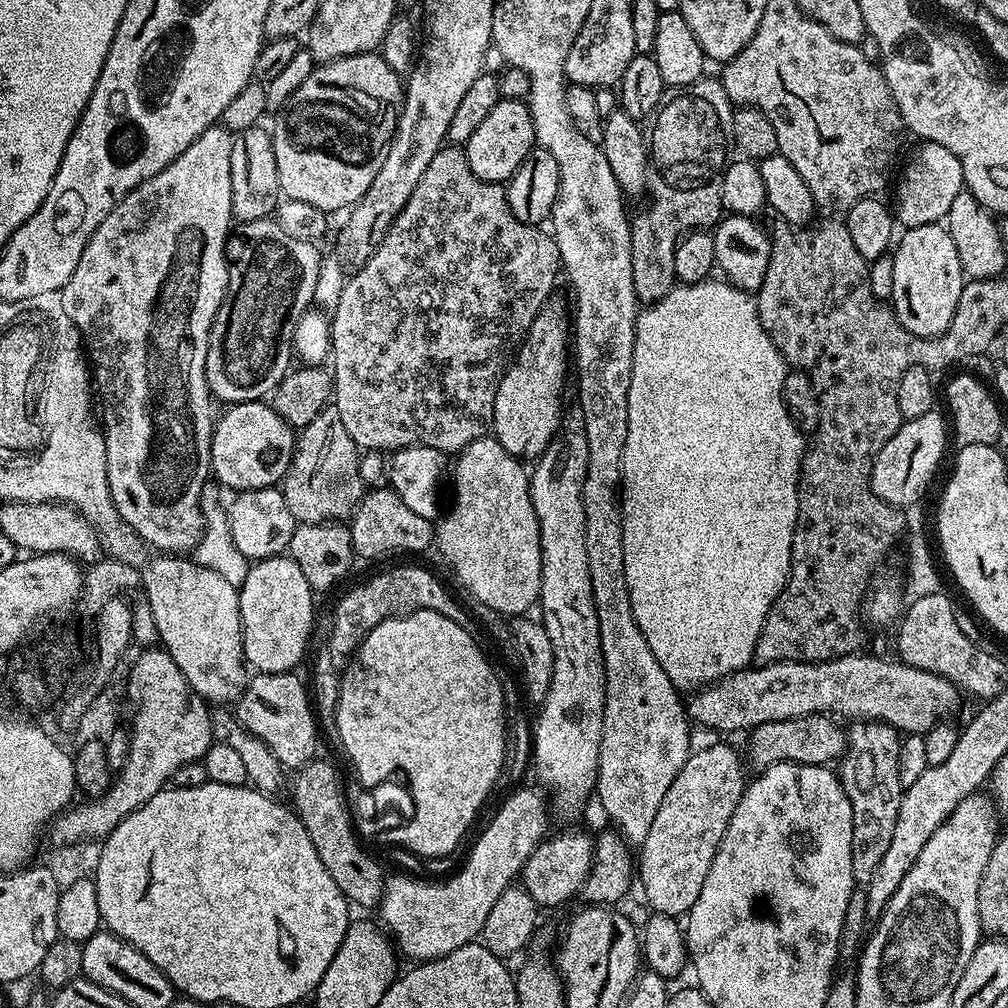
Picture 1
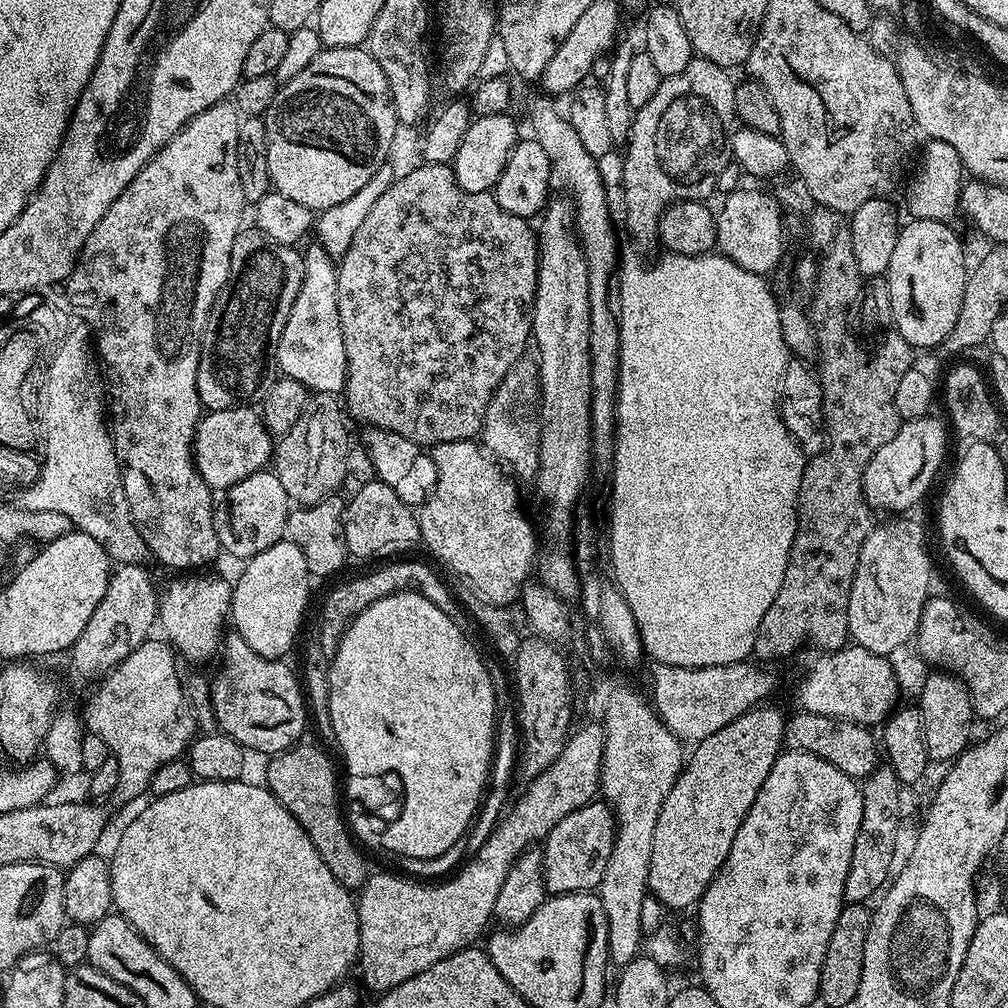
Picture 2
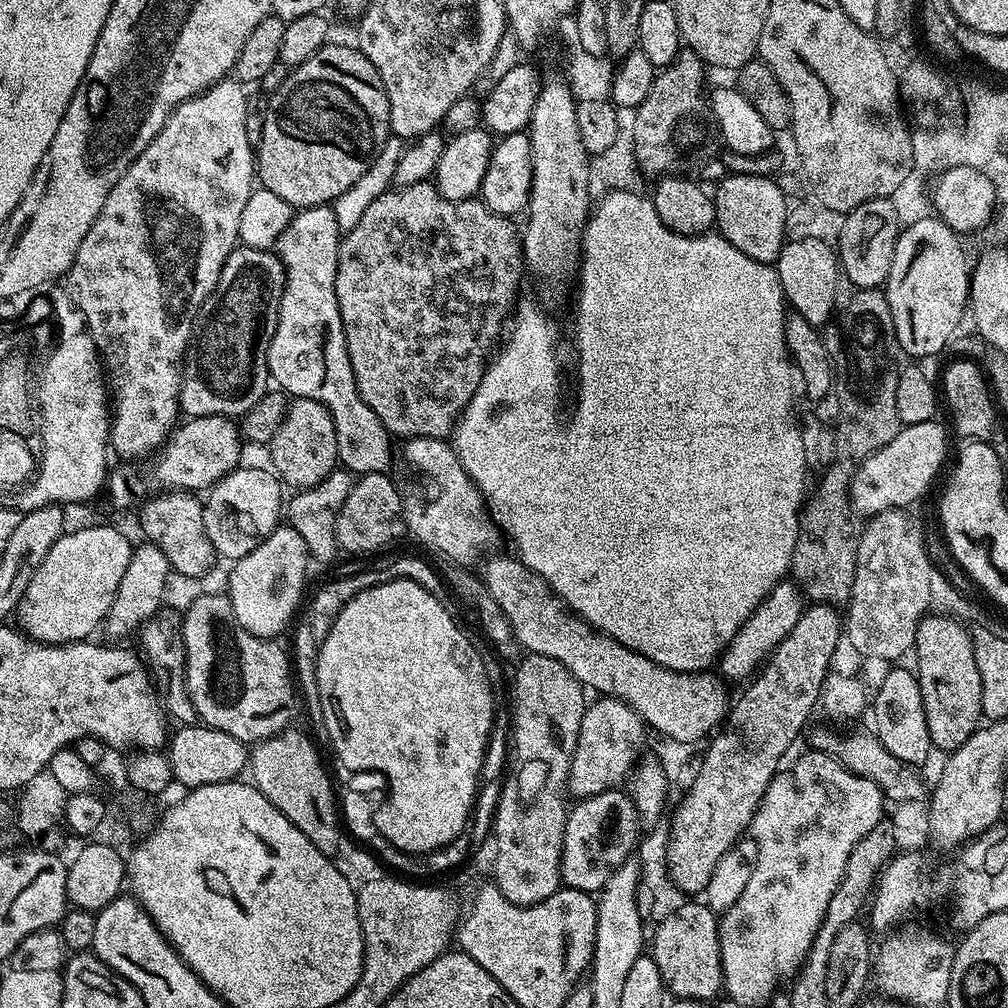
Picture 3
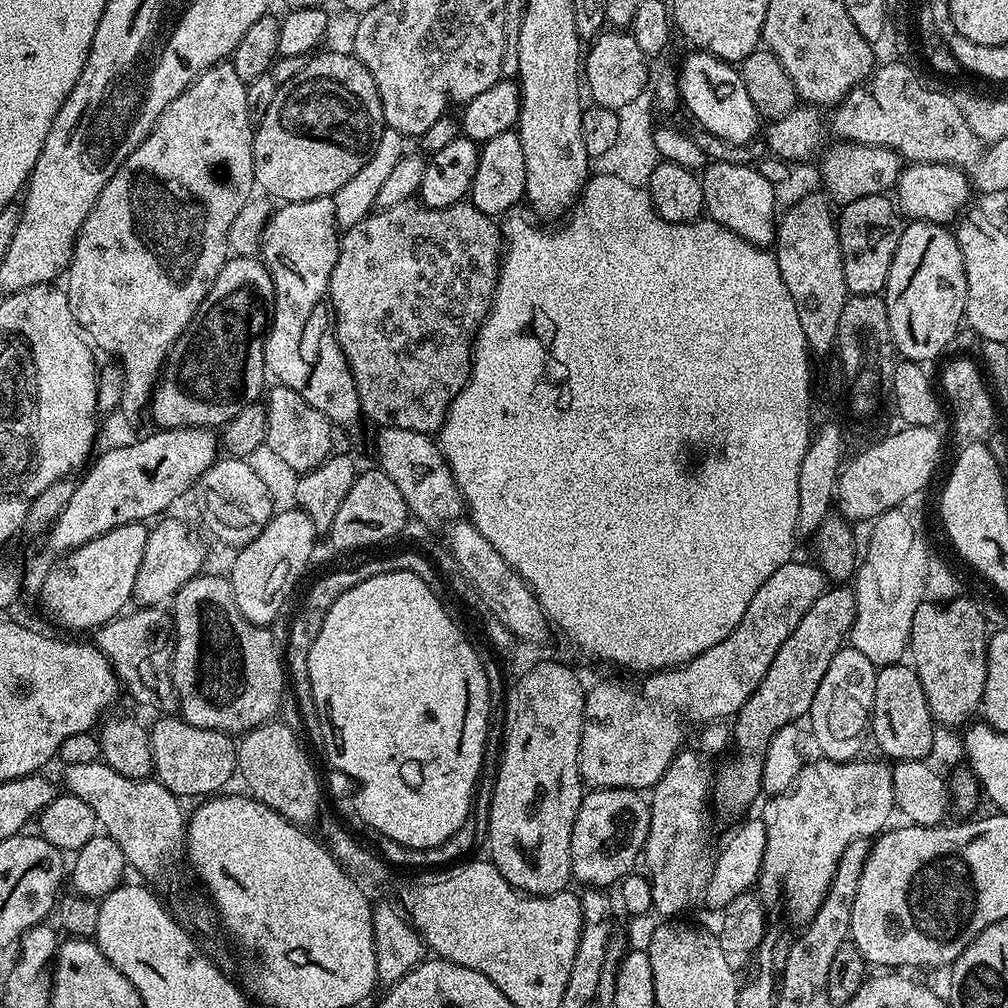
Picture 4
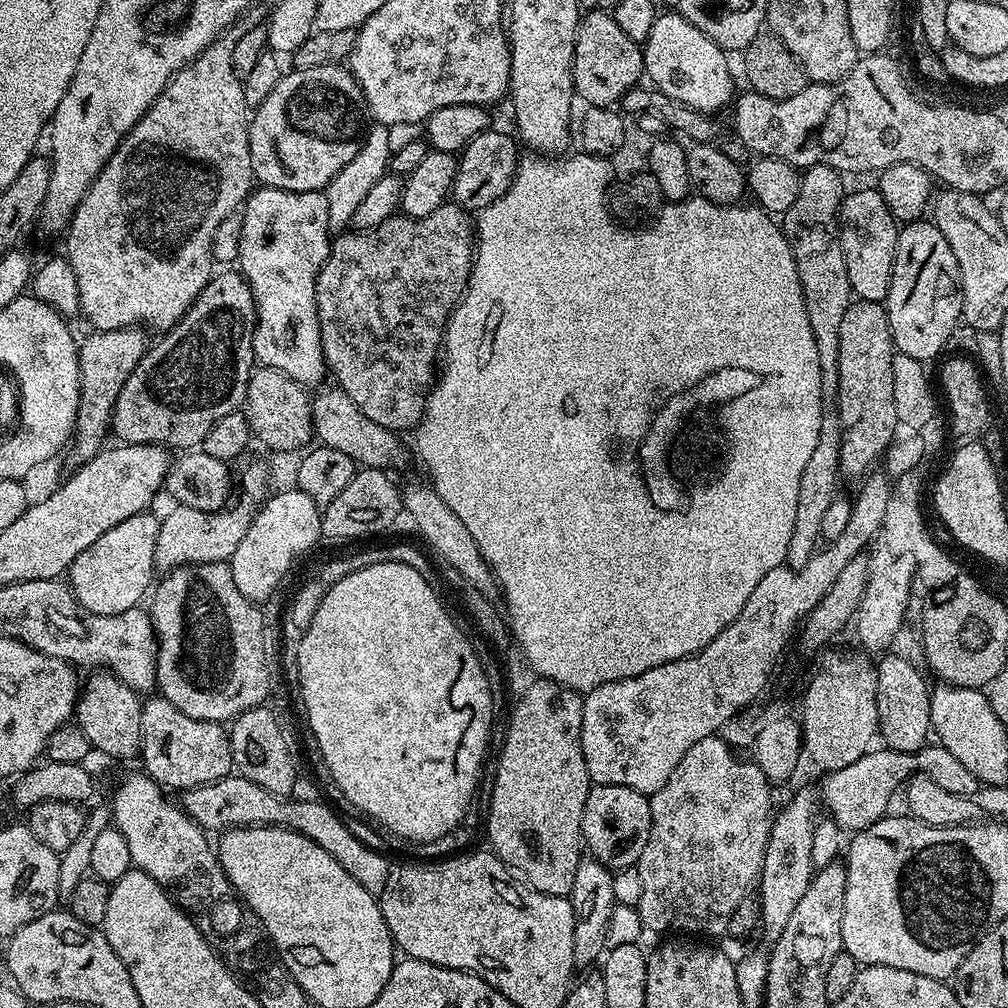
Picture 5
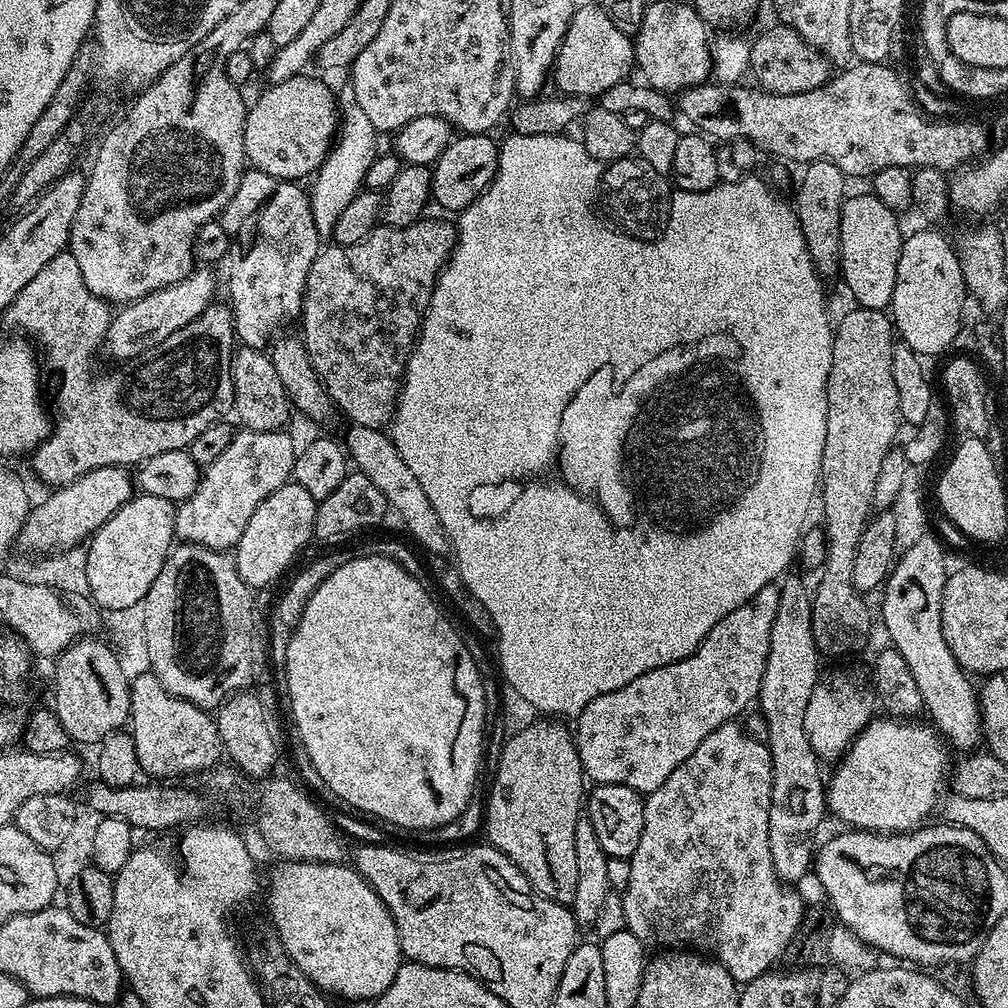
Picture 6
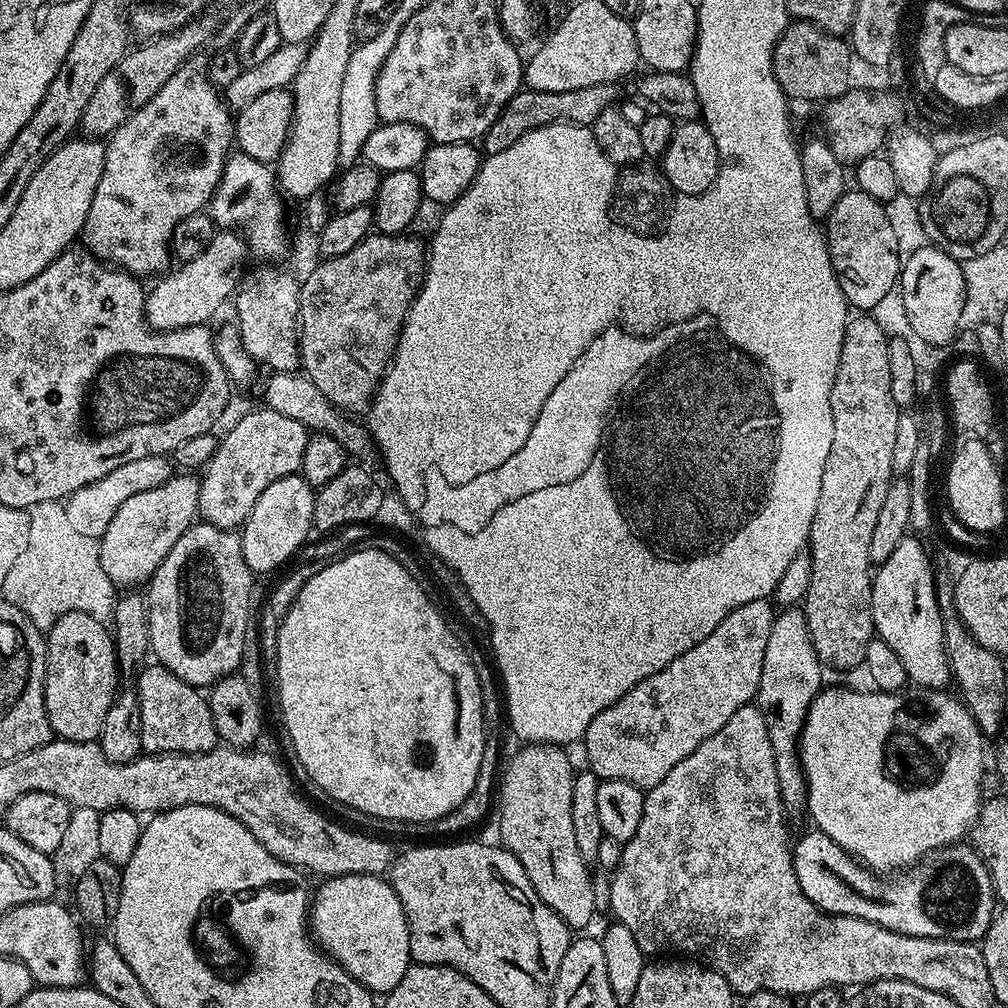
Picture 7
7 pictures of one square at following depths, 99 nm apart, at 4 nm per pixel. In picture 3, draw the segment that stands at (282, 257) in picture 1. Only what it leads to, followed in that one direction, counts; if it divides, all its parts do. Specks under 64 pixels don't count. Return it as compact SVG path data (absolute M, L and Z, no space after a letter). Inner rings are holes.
M237 246L226 258L216 289L196 315L194 339L186 353L180 377L180 411L185 417L227 416L239 418L263 398L270 388L268 351L270 338L278 322L278 310L284 297L284 263L272 250L254 250Z

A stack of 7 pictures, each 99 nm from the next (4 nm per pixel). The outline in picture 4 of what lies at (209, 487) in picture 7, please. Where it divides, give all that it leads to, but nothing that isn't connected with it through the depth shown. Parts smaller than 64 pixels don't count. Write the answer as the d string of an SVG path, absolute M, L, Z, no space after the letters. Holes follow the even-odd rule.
M163 520L159 521L161 524L156 529L153 527L149 531L146 538L146 550L142 550L142 564L138 566L137 577L134 578L132 600L145 608L167 605L176 595L177 590L187 580L193 580L195 576L201 575L203 569L200 567L204 564L204 544L200 541L199 534L191 532L180 520Z

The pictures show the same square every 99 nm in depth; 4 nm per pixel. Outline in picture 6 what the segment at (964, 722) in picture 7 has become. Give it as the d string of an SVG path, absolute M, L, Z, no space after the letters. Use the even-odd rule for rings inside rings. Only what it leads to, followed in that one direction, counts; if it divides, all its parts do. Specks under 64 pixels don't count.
M872 718L857 734L848 750L838 760L827 781L827 811L841 820L841 825L866 832L911 832L923 825L932 811L941 803L940 791L946 788L950 776L949 745L931 723L918 724L902 718Z

